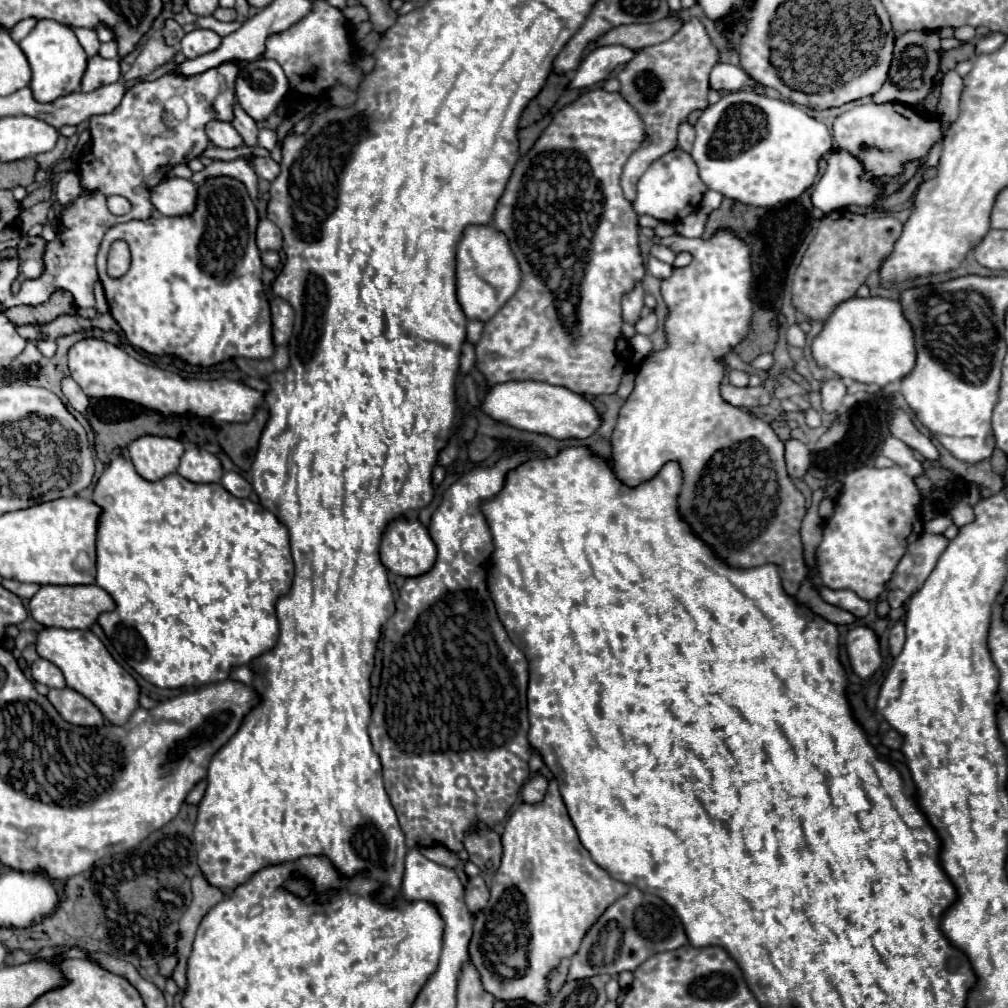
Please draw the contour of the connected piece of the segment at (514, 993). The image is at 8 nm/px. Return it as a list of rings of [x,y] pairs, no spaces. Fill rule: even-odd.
[[[551,780],[551,782],[549,782],[547,794],[545,794],[545,798],[543,798],[541,802],[537,802],[537,804],[527,804],[527,802],[523,802],[523,804],[511,814],[511,818],[509,818],[507,824],[505,824],[505,832],[503,832],[503,836],[501,836],[501,844],[503,844],[503,858],[501,858],[501,866],[499,866],[499,870],[495,872],[493,882],[491,882],[491,898],[489,898],[489,904],[487,904],[487,908],[483,910],[485,922],[483,922],[483,928],[477,928],[477,934],[473,934],[473,938],[471,938],[471,948],[469,948],[469,952],[471,952],[471,962],[479,968],[483,986],[485,986],[487,992],[491,992],[495,998],[499,998],[499,1000],[525,998],[525,1000],[531,1000],[533,1004],[545,1004],[545,1002],[547,1002],[547,978],[545,978],[545,974],[549,974],[549,972],[559,964],[559,960],[561,960],[563,956],[573,956],[573,954],[579,950],[581,938],[585,936],[587,928],[591,928],[591,924],[605,912],[607,906],[611,906],[619,896],[627,894],[629,886],[623,884],[623,882],[613,880],[603,868],[599,868],[599,866],[591,860],[589,852],[581,846],[581,842],[579,842],[579,838],[577,838],[577,832],[575,832],[575,826],[573,826],[573,822],[571,822],[571,818],[569,818],[569,814],[567,814],[567,808],[565,808],[565,804],[563,804],[563,800],[561,800],[561,794],[559,794],[559,788],[557,788],[557,780]],[[523,964],[525,964],[525,972],[523,972],[519,978],[507,978],[507,968],[509,968],[509,970],[519,970]]]

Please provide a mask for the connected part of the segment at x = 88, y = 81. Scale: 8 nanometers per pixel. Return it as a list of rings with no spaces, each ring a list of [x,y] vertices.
[[[95,54],[89,58],[85,76],[81,80],[81,92],[93,92],[105,84],[113,84],[119,80],[119,76],[119,60],[107,60]]]

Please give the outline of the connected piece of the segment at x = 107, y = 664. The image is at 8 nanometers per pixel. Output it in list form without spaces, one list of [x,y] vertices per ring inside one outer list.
[[[43,628],[37,632],[37,654],[49,662],[53,662],[65,676],[69,688],[87,696],[101,714],[113,722],[123,724],[127,716],[139,706],[139,686],[133,676],[121,668],[113,656],[107,652],[103,642],[91,630],[63,630],[63,628]]]

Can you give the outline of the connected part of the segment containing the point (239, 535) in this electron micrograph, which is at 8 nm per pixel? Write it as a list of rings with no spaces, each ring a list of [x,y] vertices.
[[[121,456],[111,460],[111,464],[105,468],[103,476],[95,486],[93,500],[103,508],[97,532],[97,586],[107,590],[117,604],[113,612],[105,612],[99,616],[99,624],[107,638],[111,640],[111,644],[115,646],[115,650],[123,656],[123,660],[147,682],[159,688],[189,688],[189,686],[199,688],[207,684],[217,684],[227,680],[235,666],[249,664],[253,658],[269,652],[277,644],[279,626],[275,616],[275,604],[281,596],[285,596],[291,590],[295,572],[289,550],[289,532],[275,514],[265,510],[261,504],[231,496],[219,484],[195,484],[179,474],[165,476],[163,480],[157,482],[147,482],[135,472],[133,464]]]

